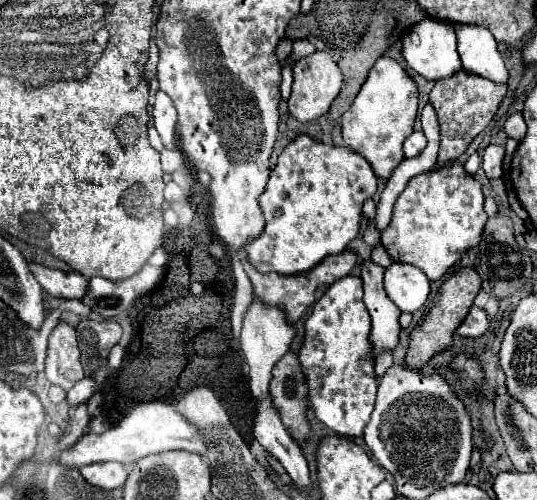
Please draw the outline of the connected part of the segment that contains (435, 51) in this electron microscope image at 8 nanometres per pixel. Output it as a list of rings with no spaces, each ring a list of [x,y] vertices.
[[[422,19],[416,25],[412,25],[410,31],[404,33],[404,37],[402,37],[402,57],[412,71],[416,71],[418,75],[422,75],[424,79],[430,79],[430,81],[452,77],[456,71],[462,69],[460,55],[456,51],[454,27],[448,23],[442,23],[442,21]]]

